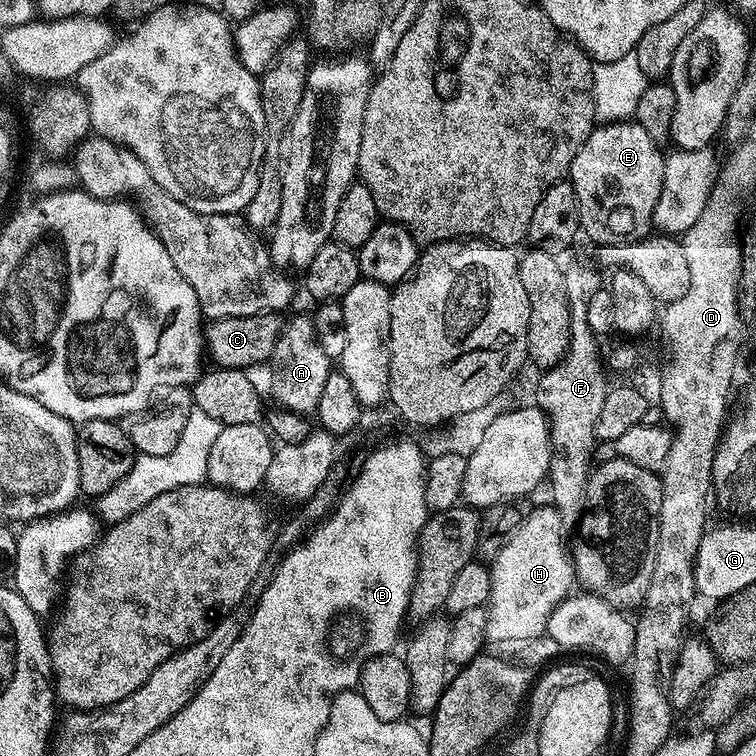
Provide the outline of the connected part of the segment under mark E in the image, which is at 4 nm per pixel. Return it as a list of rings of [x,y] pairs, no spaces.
[[[604,122],[599,126],[593,127],[590,138],[586,138],[586,142],[582,142],[582,150],[578,150],[578,154],[574,154],[574,162],[570,173],[570,182],[574,186],[574,194],[578,194],[578,210],[580,211],[580,227],[583,235],[588,235],[593,240],[593,245],[602,244],[618,244],[630,240],[645,239],[653,231],[654,225],[654,206],[658,206],[658,198],[662,194],[662,178],[664,177],[664,157],[661,145],[654,142],[654,138],[650,138],[650,134],[646,134],[646,130],[642,130],[642,126],[635,122]]]

